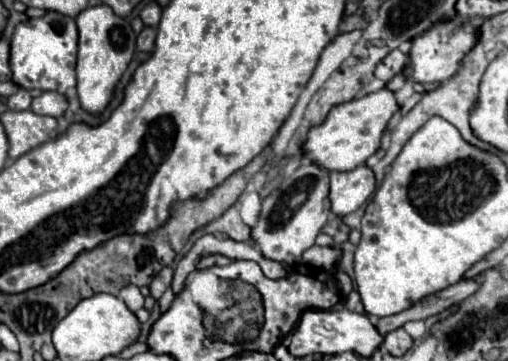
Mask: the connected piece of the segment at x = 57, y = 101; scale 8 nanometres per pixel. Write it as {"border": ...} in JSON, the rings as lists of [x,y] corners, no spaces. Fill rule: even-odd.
{"border":[[[43,92],[39,98],[33,98],[31,102],[31,110],[35,114],[47,114],[53,118],[59,118],[67,110],[67,106],[67,98],[59,92]]]}

